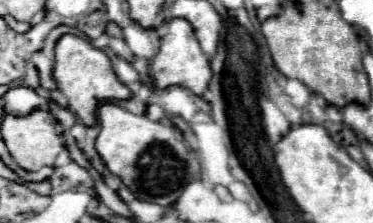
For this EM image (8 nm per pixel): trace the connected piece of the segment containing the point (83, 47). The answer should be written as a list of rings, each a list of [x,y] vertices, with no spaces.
[[[65,34],[57,40],[53,78],[57,82],[57,88],[69,100],[69,110],[85,126],[93,126],[97,122],[95,112],[97,112],[99,104],[103,104],[107,100],[125,100],[131,96],[131,90],[123,82],[119,82],[119,78],[115,76],[107,54],[103,50],[93,48],[85,38],[79,38],[75,34]]]

